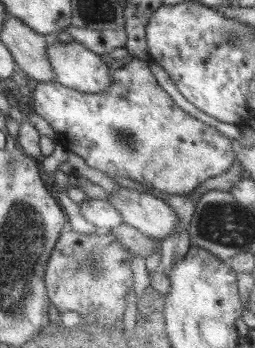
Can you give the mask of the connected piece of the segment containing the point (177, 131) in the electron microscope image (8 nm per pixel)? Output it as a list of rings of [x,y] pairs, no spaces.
[[[127,57],[123,62],[118,63],[117,66],[112,68],[111,78],[112,83],[110,87],[102,93],[82,93],[58,83],[58,80],[48,81],[46,83],[40,81],[37,83],[34,92],[31,94],[34,107],[33,111],[41,115],[56,131],[58,143],[65,146],[68,152],[81,156],[88,166],[101,171],[109,178],[116,178],[116,180],[127,178],[140,183],[142,186],[152,185],[154,189],[168,195],[190,195],[196,188],[202,185],[206,179],[215,178],[217,175],[224,174],[234,165],[236,159],[232,147],[232,139],[224,136],[224,134],[216,130],[215,127],[207,125],[201,120],[192,117],[192,115],[187,112],[184,112],[184,110],[170,98],[170,95],[160,87],[158,82],[156,82],[156,78],[154,78],[152,71],[148,68],[147,61]]]

